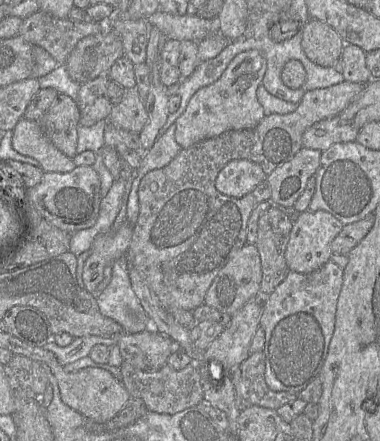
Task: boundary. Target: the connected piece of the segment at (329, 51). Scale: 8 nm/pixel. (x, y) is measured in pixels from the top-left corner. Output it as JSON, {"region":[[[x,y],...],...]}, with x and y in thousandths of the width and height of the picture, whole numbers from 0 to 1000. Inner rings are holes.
{"region":[[[813,43],[795,61],[792,107],[805,127],[847,152],[876,152],[897,127],[908,98],[863,54]]]}

